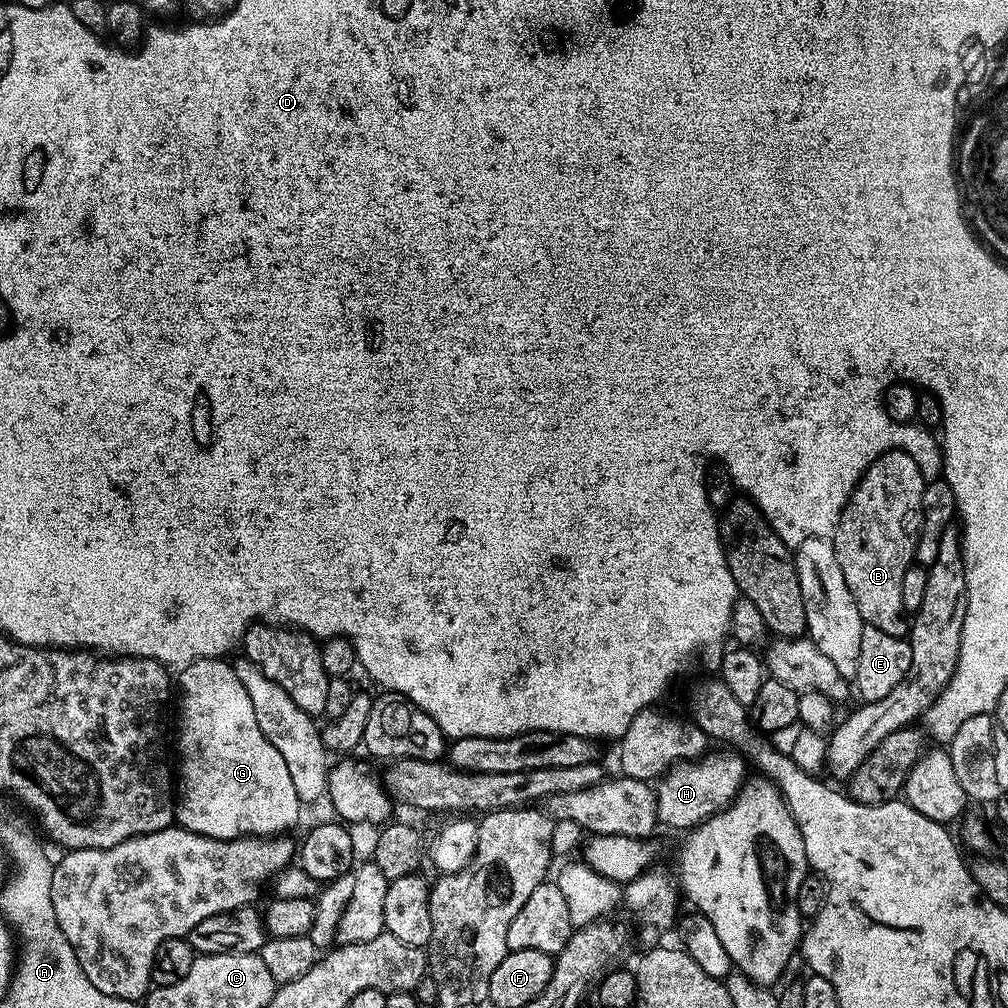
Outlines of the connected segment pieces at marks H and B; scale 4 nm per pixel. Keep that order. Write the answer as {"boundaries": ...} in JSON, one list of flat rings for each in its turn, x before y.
{"boundaries":[[[709,750,699,760,687,759,682,764,675,764,660,777,655,785,656,819,668,828,691,830,703,820,721,812,732,799,739,794,746,783,744,768,746,761,735,750]],[[901,451,884,452,856,483,852,497,840,515,840,525,831,537,838,554,838,566,842,566,842,578,846,578,846,586,850,586,858,614,867,627,883,630,886,634,907,637,910,632,910,620,902,602,902,574,906,574,906,570,914,563,920,523,924,520,925,483,921,470,910,454]]]}

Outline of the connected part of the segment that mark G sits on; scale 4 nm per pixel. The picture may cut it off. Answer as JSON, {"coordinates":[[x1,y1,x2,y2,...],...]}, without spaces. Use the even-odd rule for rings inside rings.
{"coordinates":[[227,659,196,660,192,664,183,665,180,676,180,756,184,761,178,764,178,795,174,800,174,820,177,825,190,830,199,836,206,838,218,838,219,840,233,840,239,836,279,836,287,833,300,820,302,803,296,790,294,779,290,778,289,767,278,750,266,740,254,718,254,707,249,694,246,694,246,686,238,680,233,665]]}

